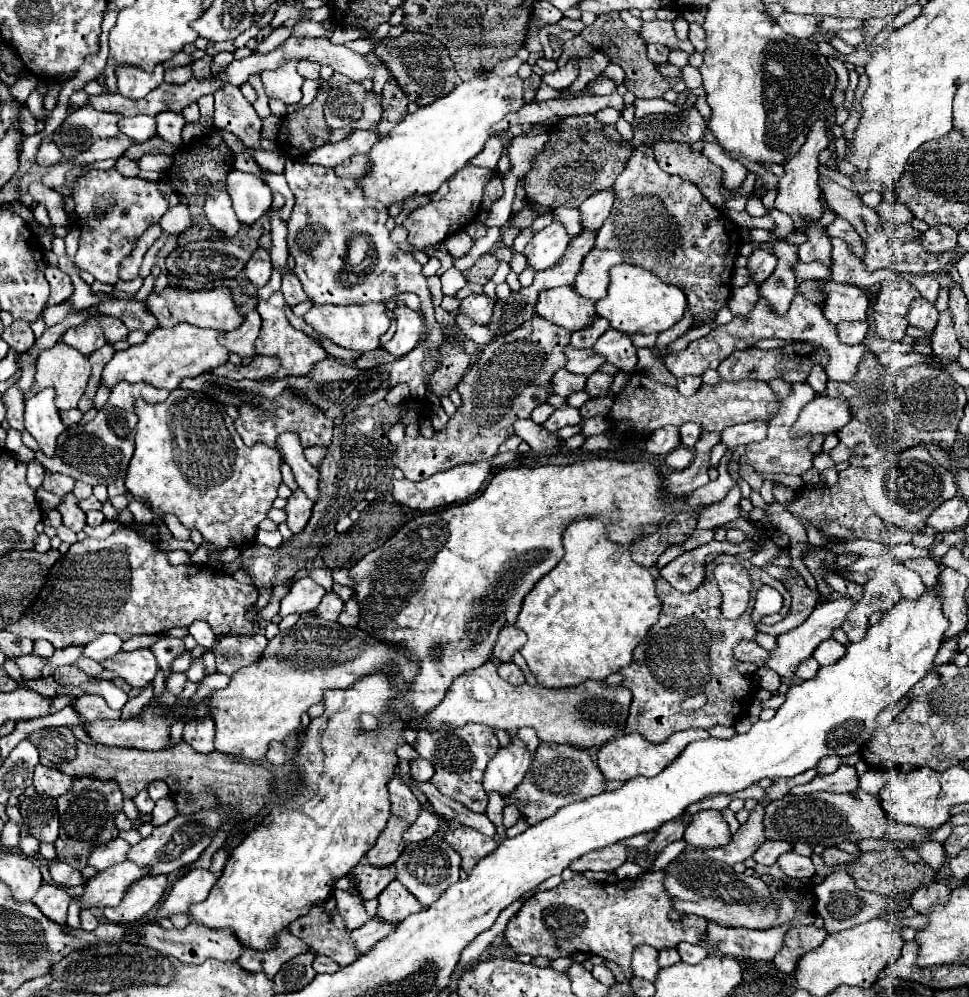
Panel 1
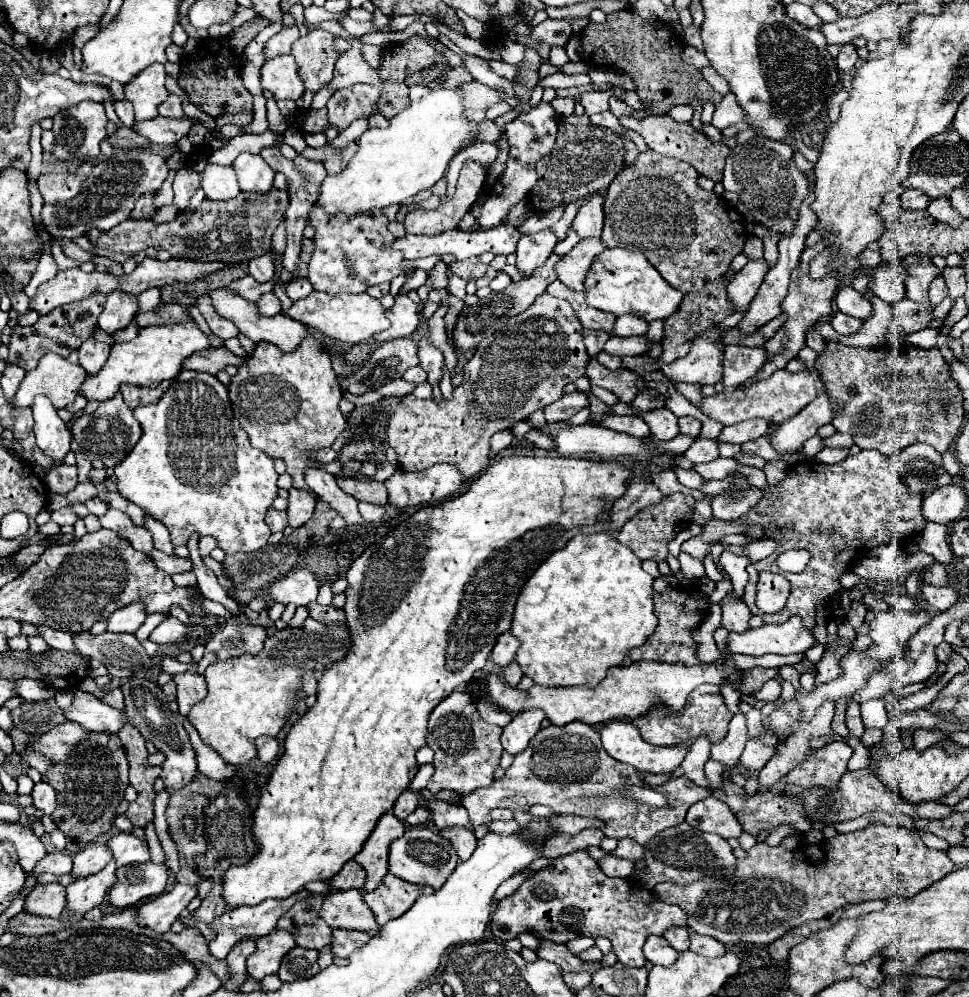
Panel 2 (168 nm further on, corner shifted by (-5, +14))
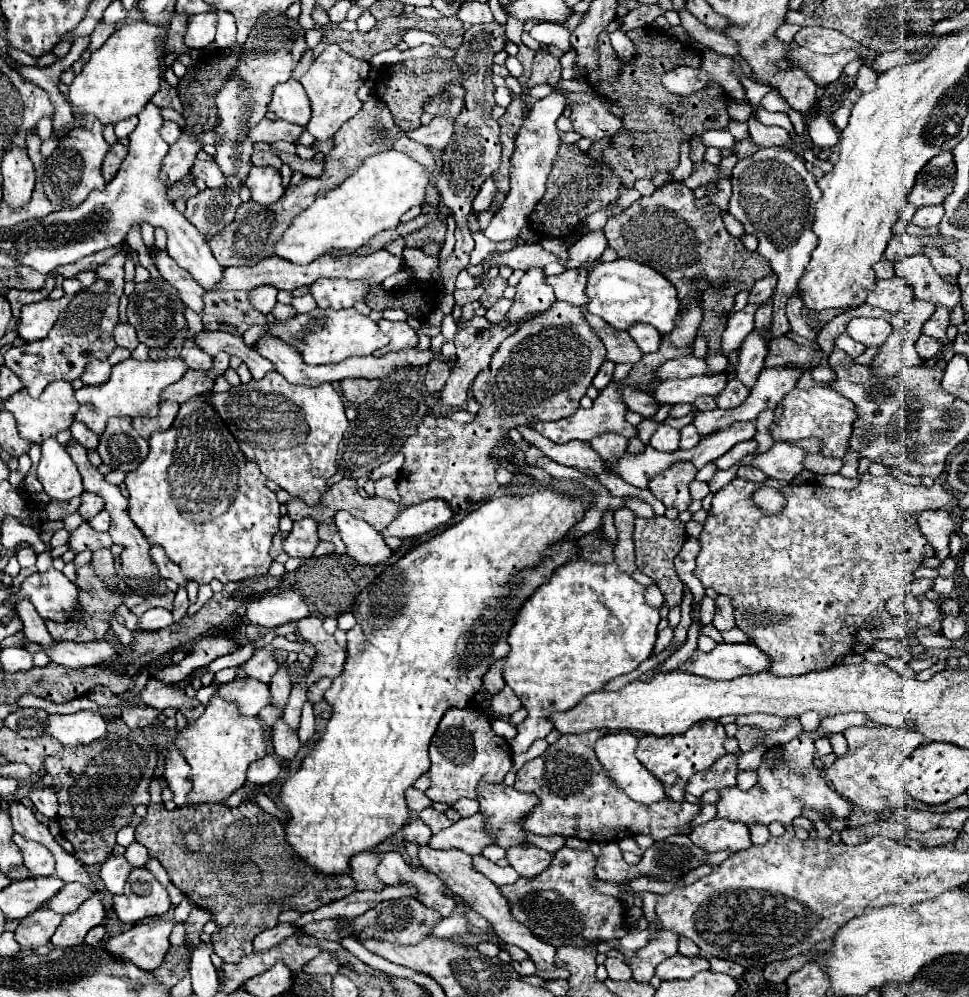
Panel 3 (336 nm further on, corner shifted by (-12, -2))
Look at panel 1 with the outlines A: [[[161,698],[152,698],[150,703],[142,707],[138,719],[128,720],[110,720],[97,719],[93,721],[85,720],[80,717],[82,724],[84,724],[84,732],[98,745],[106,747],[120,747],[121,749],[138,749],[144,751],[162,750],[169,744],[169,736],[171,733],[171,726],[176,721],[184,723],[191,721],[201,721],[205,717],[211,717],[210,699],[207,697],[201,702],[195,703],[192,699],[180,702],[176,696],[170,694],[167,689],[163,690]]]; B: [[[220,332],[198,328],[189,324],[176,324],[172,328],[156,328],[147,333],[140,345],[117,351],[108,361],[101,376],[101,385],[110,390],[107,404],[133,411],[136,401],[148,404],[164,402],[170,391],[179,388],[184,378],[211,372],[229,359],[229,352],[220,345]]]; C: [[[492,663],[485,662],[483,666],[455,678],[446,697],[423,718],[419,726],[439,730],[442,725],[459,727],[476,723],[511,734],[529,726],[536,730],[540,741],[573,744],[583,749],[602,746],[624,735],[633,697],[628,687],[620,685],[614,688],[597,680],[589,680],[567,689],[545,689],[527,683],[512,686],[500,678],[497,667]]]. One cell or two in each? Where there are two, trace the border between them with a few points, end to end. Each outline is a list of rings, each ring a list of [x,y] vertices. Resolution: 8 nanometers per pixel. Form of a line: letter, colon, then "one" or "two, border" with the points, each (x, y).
A: one
B: two, border (111, 391), (122, 380), (131, 383), (144, 382), (153, 387), (164, 388), (169, 391)
C: one

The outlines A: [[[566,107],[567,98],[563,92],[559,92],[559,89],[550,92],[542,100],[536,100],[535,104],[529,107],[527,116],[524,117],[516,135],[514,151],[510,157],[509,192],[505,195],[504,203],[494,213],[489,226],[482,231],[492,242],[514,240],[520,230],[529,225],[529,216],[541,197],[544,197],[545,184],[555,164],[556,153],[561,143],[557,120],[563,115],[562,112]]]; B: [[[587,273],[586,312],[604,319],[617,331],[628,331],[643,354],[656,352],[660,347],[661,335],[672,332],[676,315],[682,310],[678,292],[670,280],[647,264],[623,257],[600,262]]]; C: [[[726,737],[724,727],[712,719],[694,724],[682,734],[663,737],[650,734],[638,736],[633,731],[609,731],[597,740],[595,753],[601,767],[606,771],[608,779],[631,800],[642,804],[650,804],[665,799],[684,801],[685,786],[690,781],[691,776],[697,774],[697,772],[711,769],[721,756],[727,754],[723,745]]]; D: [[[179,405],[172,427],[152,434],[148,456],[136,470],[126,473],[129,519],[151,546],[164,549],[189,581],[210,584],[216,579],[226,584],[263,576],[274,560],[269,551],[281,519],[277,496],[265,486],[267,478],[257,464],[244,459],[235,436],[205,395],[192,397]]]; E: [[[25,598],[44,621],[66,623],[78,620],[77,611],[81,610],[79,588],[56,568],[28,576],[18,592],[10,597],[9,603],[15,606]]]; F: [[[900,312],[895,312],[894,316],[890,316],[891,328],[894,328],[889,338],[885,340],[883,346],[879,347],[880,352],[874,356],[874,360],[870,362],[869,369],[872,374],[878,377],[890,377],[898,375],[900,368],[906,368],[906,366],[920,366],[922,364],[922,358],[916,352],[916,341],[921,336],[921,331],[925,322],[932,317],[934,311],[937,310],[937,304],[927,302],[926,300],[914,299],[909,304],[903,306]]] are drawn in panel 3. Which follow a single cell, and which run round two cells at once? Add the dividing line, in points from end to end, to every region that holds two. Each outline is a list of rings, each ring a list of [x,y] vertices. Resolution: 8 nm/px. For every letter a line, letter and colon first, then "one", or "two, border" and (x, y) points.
A: one
B: two, border (627, 330), (634, 323), (644, 322), (649, 323), (660, 335)
C: two, border (639, 736), (634, 750), (635, 757), (661, 783), (665, 798)
D: one
E: one
F: one

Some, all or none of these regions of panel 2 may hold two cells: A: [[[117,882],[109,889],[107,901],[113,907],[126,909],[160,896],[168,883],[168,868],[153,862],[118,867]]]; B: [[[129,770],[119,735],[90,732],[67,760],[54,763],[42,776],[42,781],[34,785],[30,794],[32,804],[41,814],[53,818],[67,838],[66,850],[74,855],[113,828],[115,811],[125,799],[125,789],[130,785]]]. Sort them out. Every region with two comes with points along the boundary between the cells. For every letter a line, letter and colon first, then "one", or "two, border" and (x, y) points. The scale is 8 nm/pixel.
A: one
B: two, border (42, 781), (47, 782), (53, 788), (56, 795), (56, 807), (51, 815)

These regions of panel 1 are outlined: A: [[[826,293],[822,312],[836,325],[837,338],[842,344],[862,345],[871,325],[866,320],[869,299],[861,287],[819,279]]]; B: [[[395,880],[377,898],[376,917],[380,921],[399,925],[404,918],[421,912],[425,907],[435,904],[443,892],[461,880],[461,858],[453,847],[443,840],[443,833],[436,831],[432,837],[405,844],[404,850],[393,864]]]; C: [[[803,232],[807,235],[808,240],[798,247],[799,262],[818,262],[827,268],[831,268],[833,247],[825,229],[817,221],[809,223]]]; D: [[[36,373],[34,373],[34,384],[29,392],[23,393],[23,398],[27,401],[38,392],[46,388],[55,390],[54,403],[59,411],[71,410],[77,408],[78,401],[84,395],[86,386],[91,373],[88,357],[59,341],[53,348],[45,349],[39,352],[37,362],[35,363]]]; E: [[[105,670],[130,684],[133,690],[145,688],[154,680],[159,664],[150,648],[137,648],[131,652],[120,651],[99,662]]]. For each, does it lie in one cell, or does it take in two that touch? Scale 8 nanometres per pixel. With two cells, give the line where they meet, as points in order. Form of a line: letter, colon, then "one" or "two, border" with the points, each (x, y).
A: two, border (866, 321), (840, 321), (836, 325)
B: two, border (395, 879), (410, 893), (425, 906)
C: one
D: one
E: one

